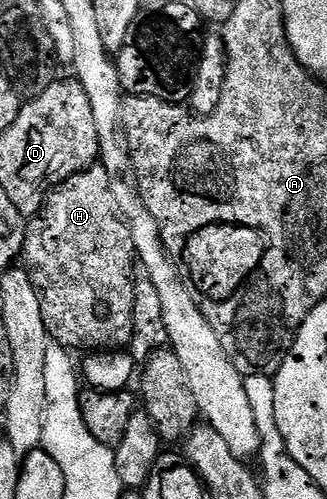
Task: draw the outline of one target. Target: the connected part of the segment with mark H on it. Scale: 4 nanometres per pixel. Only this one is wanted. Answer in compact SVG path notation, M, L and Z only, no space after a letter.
M95 164L86 170L82 170L79 174L73 174L71 178L64 180L56 189L47 194L46 203L42 205L37 214L29 219L26 227L22 258L24 259L24 269L30 274L31 282L38 290L39 300L42 301L44 328L47 329L49 337L57 345L65 346L71 352L77 352L77 350L84 350L83 352L121 351L123 348L129 347L134 335L134 268L136 255L132 244L130 226L126 223L121 212L118 211L116 196L112 192L114 181L115 179L111 178L108 171L101 164Z

